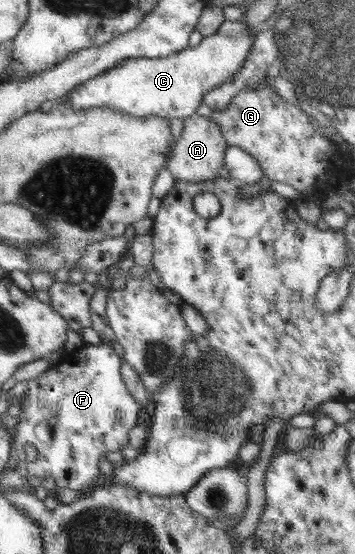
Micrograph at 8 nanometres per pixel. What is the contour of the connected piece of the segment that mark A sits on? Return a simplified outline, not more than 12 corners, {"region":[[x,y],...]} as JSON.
{"region":[[184,118],[166,168],[176,180],[219,178],[229,147],[220,126]]}

